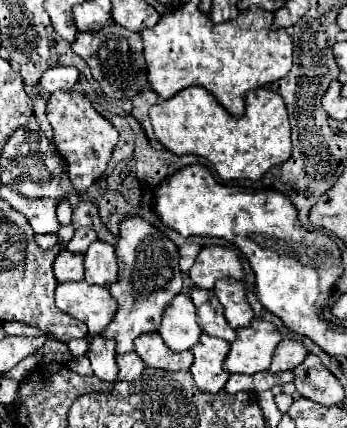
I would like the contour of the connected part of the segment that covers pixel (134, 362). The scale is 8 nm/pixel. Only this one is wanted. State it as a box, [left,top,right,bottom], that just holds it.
[118,352,146,380]

